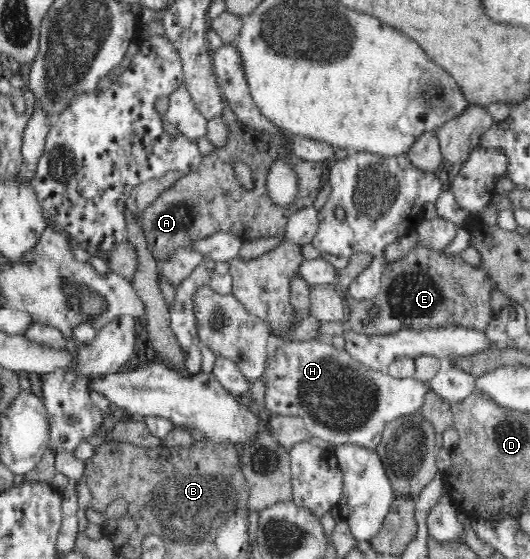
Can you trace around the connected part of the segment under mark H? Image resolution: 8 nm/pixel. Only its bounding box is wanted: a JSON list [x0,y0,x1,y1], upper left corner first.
[262,339,474,449]

